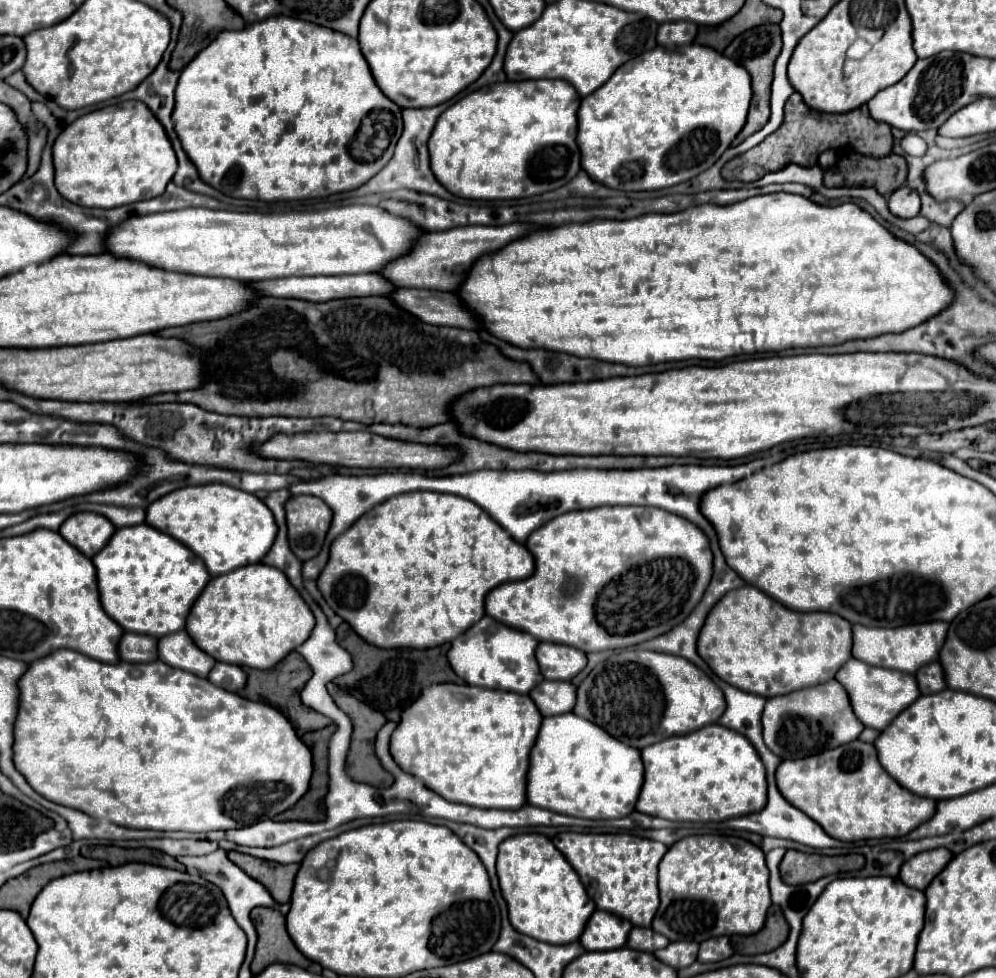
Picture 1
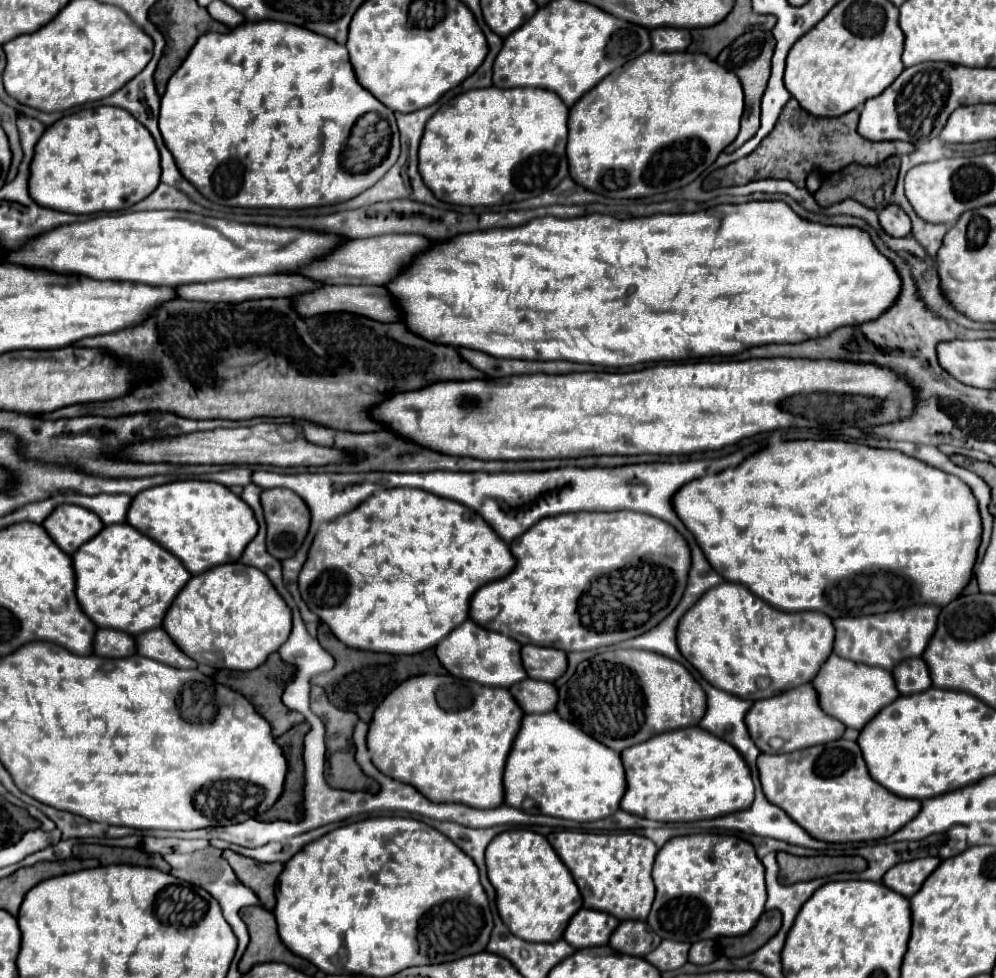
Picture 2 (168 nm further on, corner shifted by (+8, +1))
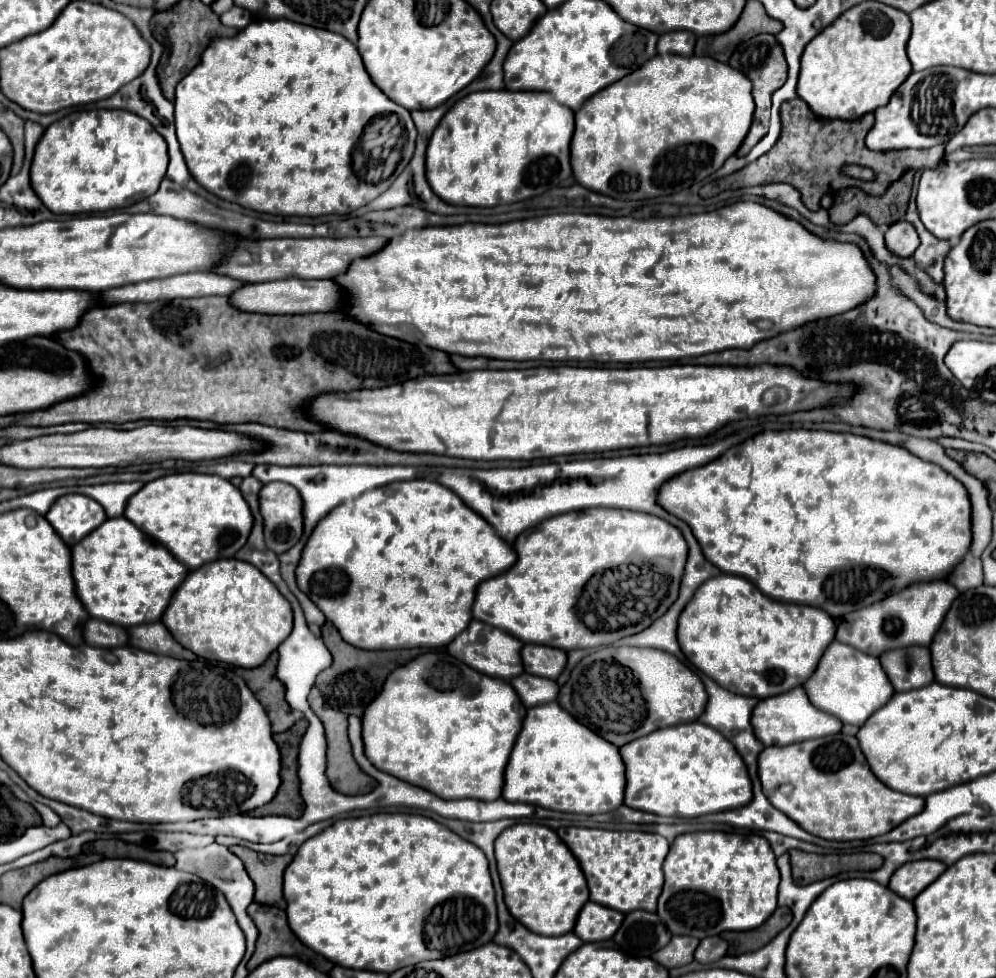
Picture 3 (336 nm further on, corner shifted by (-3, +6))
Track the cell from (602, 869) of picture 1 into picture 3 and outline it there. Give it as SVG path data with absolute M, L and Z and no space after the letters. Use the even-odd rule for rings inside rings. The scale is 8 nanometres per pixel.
M561 827L559 837L577 857L589 883L591 901L627 914L641 909L654 912L663 889L663 861L669 843L657 833L643 831L612 831L583 827Z

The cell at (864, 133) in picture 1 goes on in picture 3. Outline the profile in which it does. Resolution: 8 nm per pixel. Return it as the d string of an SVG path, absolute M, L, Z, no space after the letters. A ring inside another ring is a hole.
M793 99L781 105L781 137L773 145L771 151L767 151L761 159L755 159L747 167L739 169L737 173L721 179L725 189L741 189L761 183L789 183L797 187L803 195L803 203L809 209L819 209L819 199L823 193L833 193L839 187L855 185L859 189L865 189L869 195L881 195L885 193L887 185L897 181L907 169L919 169L919 167L935 167L943 155L945 147L935 145L929 149L895 149L895 151L871 151L865 145L865 135L873 127L873 113L863 115L855 121L843 121L843 119L825 119L815 115L809 105L803 99ZM859 163L873 169L875 179L873 181L861 181L843 175L843 167Z

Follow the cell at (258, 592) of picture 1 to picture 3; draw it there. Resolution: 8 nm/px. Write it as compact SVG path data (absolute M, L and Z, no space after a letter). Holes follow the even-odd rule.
M217 559L189 573L189 579L181 585L181 591L173 595L173 603L167 607L165 619L161 621L169 627L171 635L195 655L251 669L263 665L267 657L289 637L293 629L293 611L289 601L265 575L261 575L261 571L257 571L257 567L239 559Z

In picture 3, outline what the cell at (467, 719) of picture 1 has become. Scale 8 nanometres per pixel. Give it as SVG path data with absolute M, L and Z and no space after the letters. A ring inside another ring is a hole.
M425 653L389 675L381 695L365 709L363 739L369 761L399 779L433 791L441 799L499 799L503 771L521 731L525 707L509 681L473 671L447 653Z

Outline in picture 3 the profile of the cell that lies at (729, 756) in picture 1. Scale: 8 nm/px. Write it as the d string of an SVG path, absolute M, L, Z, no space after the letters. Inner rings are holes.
M699 721L653 731L653 735L635 739L629 747L621 747L625 761L625 805L677 817L699 817L707 813L737 809L753 799L753 785L747 765L719 731Z

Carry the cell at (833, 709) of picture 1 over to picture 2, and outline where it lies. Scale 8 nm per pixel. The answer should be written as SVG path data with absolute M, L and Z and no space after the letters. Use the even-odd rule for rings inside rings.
M804 684L792 688L790 692L782 692L778 696L754 702L750 712L746 714L746 726L754 744L760 748L760 752L766 754L784 754L816 744L826 744L842 738L846 730L840 720L822 712L812 684Z

